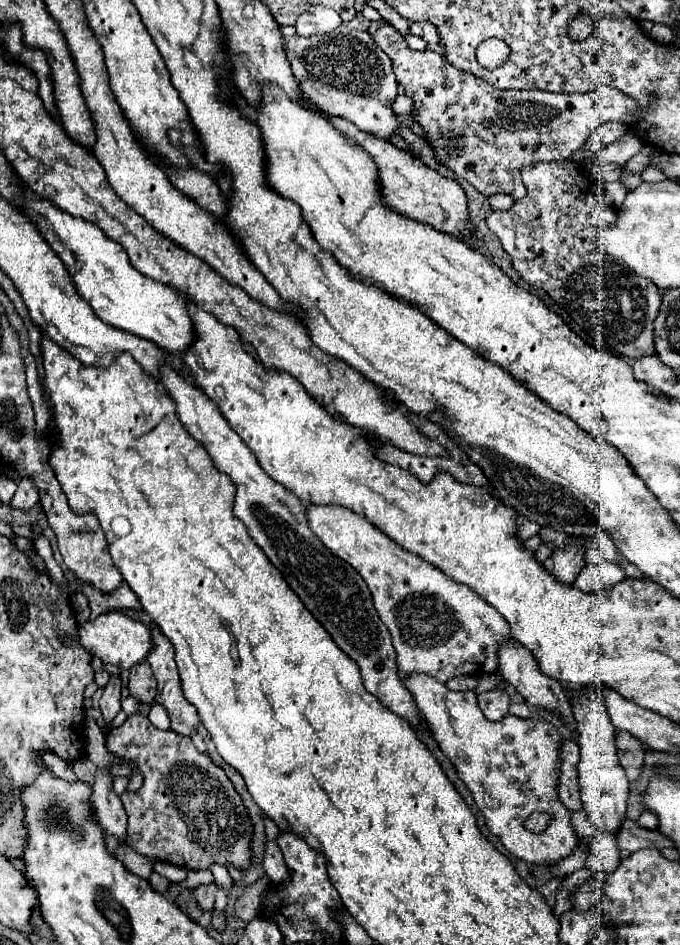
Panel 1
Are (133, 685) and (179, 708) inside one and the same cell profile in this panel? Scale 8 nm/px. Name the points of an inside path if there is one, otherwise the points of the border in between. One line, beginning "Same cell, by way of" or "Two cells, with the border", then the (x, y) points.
Two cells, with the border (147, 661), (151, 665), (154, 677), (157, 681), (157, 693), (154, 699), (154, 703)

